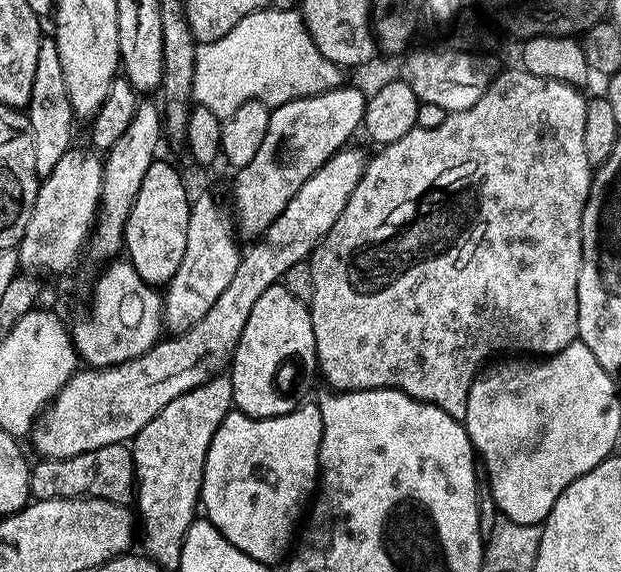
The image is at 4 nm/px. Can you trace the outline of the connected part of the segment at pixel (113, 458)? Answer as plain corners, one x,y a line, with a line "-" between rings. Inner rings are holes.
126,444
97,447
97,451
85,451
69,459
49,457
36,462
31,465
31,497
37,501
62,497
100,497
106,501
127,503
135,492
135,464

